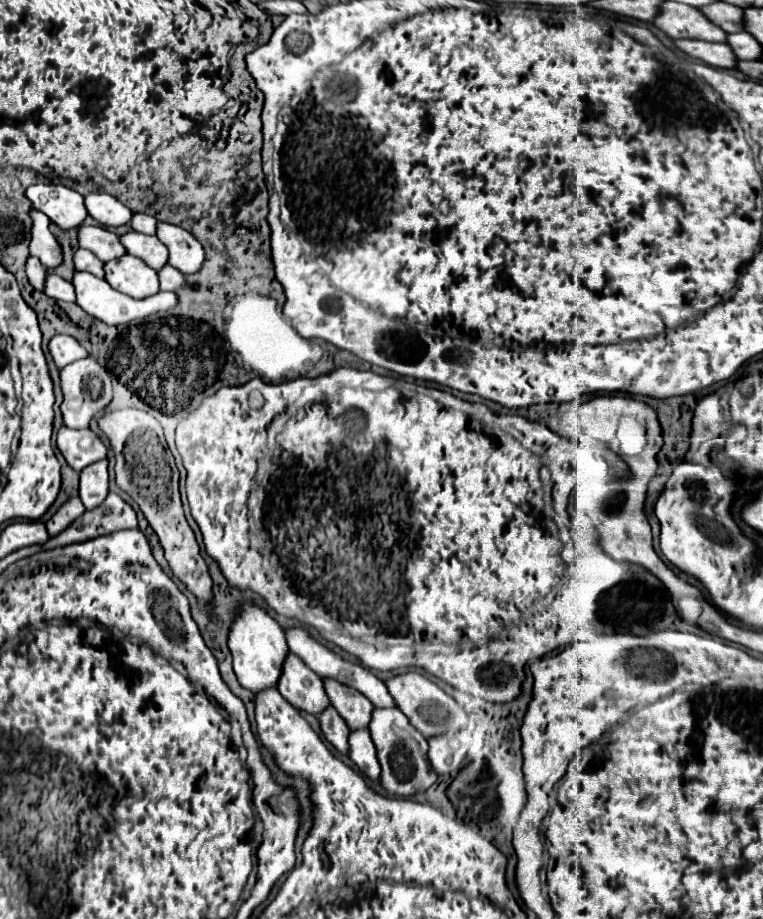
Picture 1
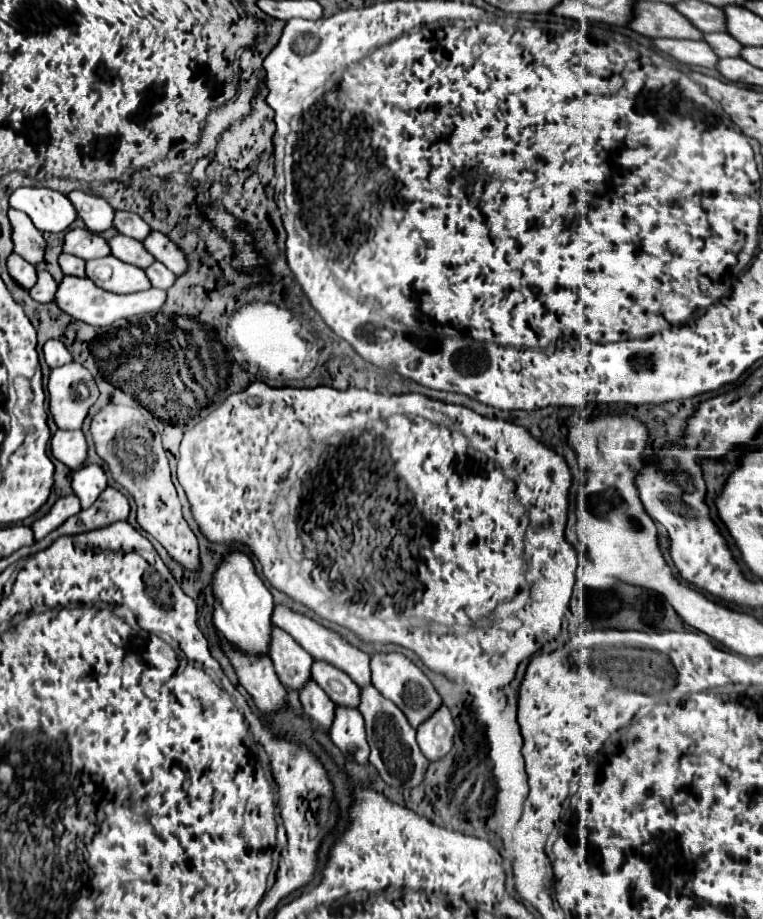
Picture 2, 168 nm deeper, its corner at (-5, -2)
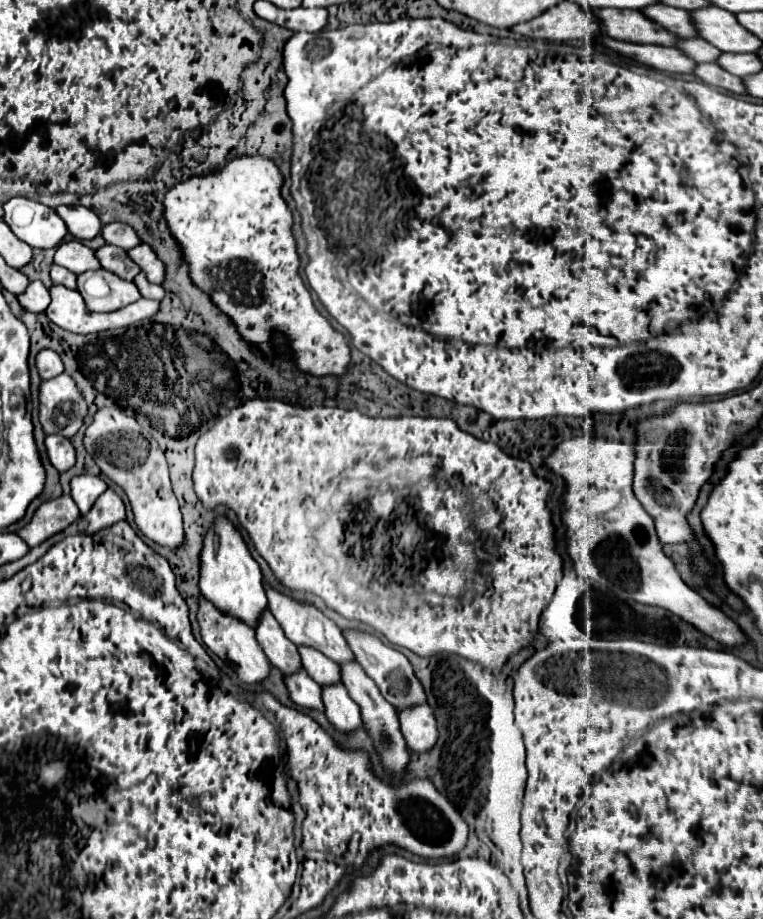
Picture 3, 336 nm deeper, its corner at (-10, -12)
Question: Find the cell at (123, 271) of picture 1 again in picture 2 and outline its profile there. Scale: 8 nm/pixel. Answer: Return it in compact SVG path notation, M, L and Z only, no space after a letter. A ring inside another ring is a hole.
M105 256L87 262L87 276L103 290L115 294L133 294L149 290L149 278L143 268L123 264L115 256Z

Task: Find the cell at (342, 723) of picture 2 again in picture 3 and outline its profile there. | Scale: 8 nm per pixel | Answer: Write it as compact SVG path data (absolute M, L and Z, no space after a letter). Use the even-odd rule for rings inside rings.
M330 684L322 686L322 702L324 702L324 714L326 718L338 728L338 730L356 730L362 726L360 718L360 706L350 698L344 684Z

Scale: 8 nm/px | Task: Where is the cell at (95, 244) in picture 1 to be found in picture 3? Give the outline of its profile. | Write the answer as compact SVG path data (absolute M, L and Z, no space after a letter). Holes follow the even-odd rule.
M78 240L60 244L56 248L56 254L54 254L54 264L64 266L72 274L82 274L86 270L98 270L100 268L98 260L94 258L94 250L86 248Z

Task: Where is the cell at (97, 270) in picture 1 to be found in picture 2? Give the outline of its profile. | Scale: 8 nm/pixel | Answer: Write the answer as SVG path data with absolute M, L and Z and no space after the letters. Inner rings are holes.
M61 254L61 256L59 256L59 264L61 264L61 270L63 270L65 274L87 276L87 272L85 272L85 260L81 260L81 258L77 258L77 256Z

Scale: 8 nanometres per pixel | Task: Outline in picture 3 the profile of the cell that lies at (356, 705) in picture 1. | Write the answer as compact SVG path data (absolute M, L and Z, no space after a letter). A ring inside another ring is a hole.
M298 646L298 652L300 652L300 658L302 658L304 670L320 686L340 682L340 666L334 660L322 656L318 650L314 650L310 646Z

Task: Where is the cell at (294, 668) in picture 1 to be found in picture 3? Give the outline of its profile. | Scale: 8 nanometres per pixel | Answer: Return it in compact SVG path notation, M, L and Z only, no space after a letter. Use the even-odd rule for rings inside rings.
M264 610L264 616L258 618L258 626L254 632L256 632L258 644L266 652L266 658L270 658L270 664L280 668L284 676L302 668L296 644L284 636L284 632L280 630L280 624L270 614L270 610Z

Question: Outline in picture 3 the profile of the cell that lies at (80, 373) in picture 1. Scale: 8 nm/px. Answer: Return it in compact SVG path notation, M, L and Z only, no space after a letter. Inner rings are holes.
M68 374L40 382L38 420L44 434L72 438L86 416L86 400L80 396L76 382Z

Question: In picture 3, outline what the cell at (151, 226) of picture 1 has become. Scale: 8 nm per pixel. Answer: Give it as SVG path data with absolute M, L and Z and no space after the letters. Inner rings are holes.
M112 222L112 224L102 226L102 236L104 236L106 244L118 246L122 250L130 250L132 246L140 244L138 234L128 224L122 224L122 222Z

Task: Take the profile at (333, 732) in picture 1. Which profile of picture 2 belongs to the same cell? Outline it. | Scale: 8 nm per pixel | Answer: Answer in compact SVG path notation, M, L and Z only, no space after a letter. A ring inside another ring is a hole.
M311 680L301 692L299 692L301 704L305 714L319 724L323 732L329 732L329 724L333 722L335 704L329 700L329 696Z

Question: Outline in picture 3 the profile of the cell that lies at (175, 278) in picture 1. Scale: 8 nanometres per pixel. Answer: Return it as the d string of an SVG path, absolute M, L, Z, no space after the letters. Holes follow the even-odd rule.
M142 272L132 282L138 286L142 298L152 298L152 300L162 300L164 298L164 288L158 286L158 284L150 284Z

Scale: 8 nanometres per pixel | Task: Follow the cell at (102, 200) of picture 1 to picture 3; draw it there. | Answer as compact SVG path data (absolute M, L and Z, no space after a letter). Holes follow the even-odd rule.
M58 206L56 214L66 222L68 232L78 240L92 240L102 228L100 218L84 206Z

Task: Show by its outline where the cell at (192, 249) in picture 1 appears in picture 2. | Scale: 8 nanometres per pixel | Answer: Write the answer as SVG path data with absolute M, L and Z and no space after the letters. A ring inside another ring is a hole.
M151 232L145 240L143 246L147 248L147 252L151 252L159 262L163 262L173 274L181 276L187 272L189 268L189 260L185 256L185 252L181 252L181 248L177 248L177 244L173 244L173 240L169 240L169 236L165 236L163 232Z

